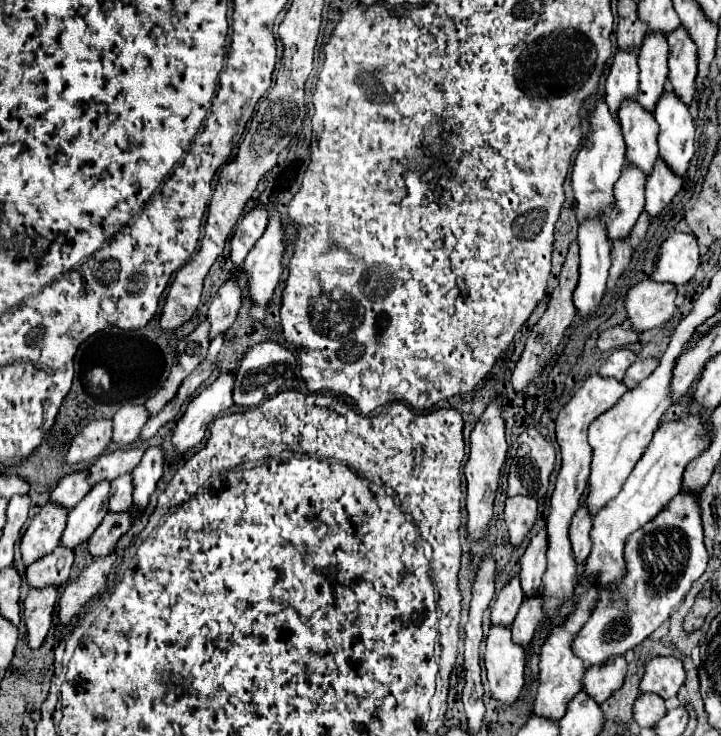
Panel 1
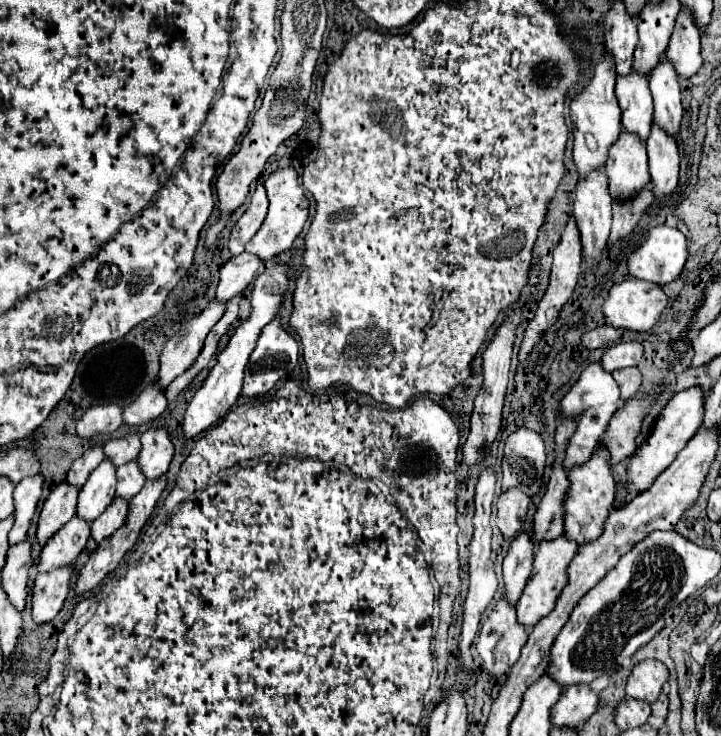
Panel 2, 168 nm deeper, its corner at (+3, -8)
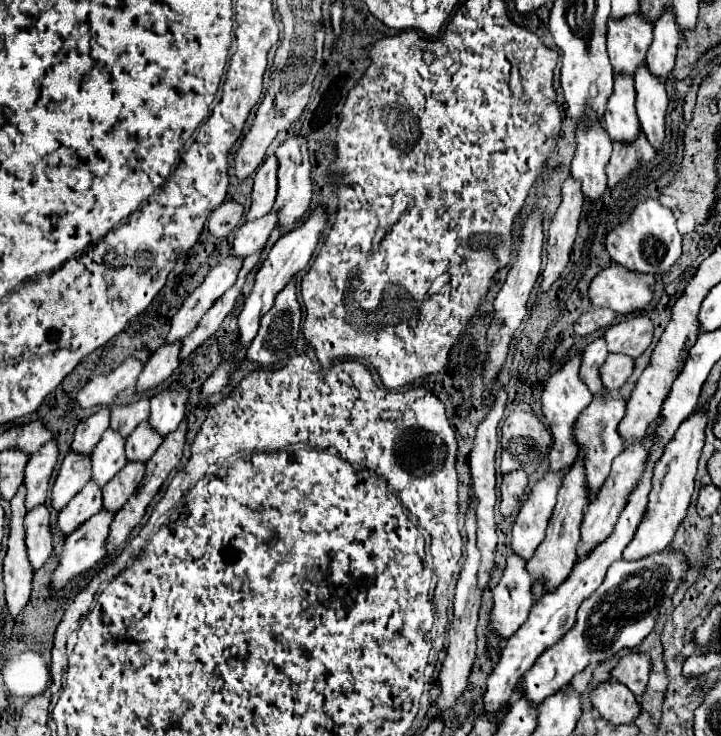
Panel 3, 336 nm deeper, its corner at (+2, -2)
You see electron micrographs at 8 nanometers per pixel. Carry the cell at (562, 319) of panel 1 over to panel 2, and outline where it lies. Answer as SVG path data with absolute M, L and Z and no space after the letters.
M570 216L570 220L566 222L566 228L562 232L562 238L558 242L558 246L554 248L552 252L552 270L550 270L550 280L548 280L548 288L542 296L542 300L538 302L538 310L536 310L536 316L530 320L526 332L524 332L524 340L522 340L522 346L520 346L520 362L526 360L526 356L530 354L530 350L534 348L534 344L540 340L542 332L552 326L560 314L560 308L570 300L572 292L574 292L574 286L576 286L576 280L578 276L582 274L582 242L580 242L580 232L578 232L578 224L574 220L574 216Z

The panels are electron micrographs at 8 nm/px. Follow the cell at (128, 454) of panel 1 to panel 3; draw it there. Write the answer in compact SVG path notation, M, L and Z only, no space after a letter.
M141 398L131 404L119 404L111 410L111 422L109 428L117 430L123 438L129 438L129 434L149 418L149 400Z

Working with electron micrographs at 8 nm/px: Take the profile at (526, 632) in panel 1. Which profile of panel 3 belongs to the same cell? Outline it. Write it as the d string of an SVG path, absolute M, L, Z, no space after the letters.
M581 458L573 464L573 468L563 476L563 484L561 490L557 494L557 504L553 508L547 532L545 532L545 540L541 542L541 546L537 548L535 556L527 562L527 570L533 578L533 582L545 582L545 592L553 592L561 582L565 582L565 578L569 576L569 572L573 570L573 566L577 564L577 542L581 540L581 522L583 522L583 508L587 506L587 486L585 486L585 474L583 474L583 466L581 466Z

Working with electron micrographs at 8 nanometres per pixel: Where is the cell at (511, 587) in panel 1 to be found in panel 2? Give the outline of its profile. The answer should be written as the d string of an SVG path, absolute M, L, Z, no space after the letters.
M520 532L512 544L510 550L504 558L504 584L506 584L506 592L504 596L508 596L508 600L512 600L512 604L518 602L520 592L524 590L524 584L532 572L532 560L534 560L534 540L532 534L528 532Z

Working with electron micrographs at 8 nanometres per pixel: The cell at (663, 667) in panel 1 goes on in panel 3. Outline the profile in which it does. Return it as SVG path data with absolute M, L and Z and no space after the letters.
M627 654L619 660L619 664L611 670L611 676L625 684L635 696L645 694L651 672L651 656L647 654Z

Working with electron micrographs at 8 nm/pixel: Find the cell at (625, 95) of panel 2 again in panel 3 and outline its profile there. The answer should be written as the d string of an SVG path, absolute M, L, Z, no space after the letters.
M633 14L623 20L609 20L609 32L607 32L607 52L611 58L611 66L615 74L633 74L637 72L637 66L645 64L645 54L649 50L649 42L653 42L653 28L647 24L639 14Z

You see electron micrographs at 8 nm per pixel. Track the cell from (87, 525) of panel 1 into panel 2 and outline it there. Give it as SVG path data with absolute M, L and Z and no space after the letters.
M102 460L94 472L90 472L84 488L78 496L78 516L92 522L112 502L116 494L116 466L110 460Z

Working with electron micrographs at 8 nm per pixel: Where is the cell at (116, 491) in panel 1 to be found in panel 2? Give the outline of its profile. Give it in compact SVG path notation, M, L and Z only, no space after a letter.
M130 460L128 464L122 464L118 468L118 496L126 496L126 500L130 500L132 496L136 496L136 492L140 492L140 488L146 482L146 476L140 470L138 460Z

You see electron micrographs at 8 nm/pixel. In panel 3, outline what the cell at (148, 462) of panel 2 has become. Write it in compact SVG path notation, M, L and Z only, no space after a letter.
M165 390L151 398L151 414L149 424L161 438L177 430L181 420L185 418L185 402L189 398L187 390Z

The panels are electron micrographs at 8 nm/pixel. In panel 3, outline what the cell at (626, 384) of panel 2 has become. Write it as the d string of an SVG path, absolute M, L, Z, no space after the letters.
M609 354L607 362L601 366L601 380L607 390L619 390L627 378L633 374L635 362L625 354Z

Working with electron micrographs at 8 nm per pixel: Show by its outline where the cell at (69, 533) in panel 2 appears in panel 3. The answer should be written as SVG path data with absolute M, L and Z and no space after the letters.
M87 482L85 488L59 512L57 528L61 530L63 536L73 534L73 530L77 530L77 526L87 522L93 514L97 514L101 510L101 504L103 504L101 490L93 482Z

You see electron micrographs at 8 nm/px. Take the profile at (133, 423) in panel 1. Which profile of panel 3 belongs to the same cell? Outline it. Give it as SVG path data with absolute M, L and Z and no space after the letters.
M165 344L149 358L143 372L139 374L137 394L145 394L157 388L175 372L175 368L179 366L179 350L181 350L181 344L171 344L171 346Z

